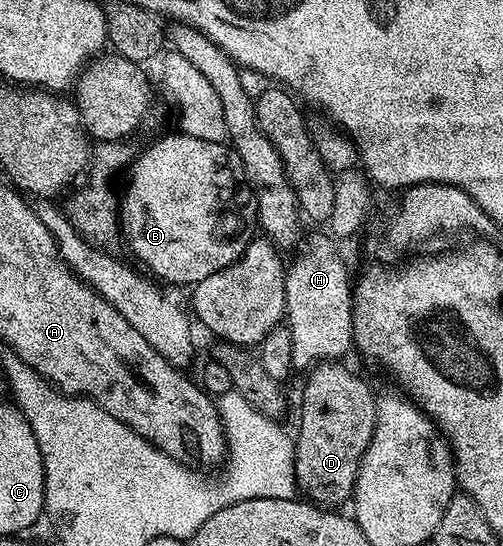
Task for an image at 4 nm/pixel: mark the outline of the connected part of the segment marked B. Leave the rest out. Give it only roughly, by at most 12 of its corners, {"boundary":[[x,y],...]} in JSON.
{"boundary":[[231,146],[133,158],[123,238],[161,284],[228,267],[258,231]]}

